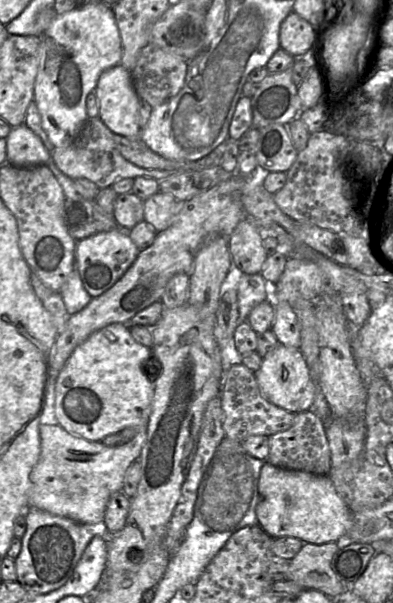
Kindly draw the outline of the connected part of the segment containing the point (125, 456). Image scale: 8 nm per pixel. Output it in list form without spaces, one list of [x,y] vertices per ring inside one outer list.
[[[41,423],[39,432],[41,453],[30,475],[29,506],[37,507],[54,515],[68,517],[80,523],[102,527],[107,503],[113,493],[123,490],[126,470],[132,462],[138,460],[147,434],[140,432],[131,441],[117,447],[111,447],[102,441],[90,441],[75,436],[58,423]]]

